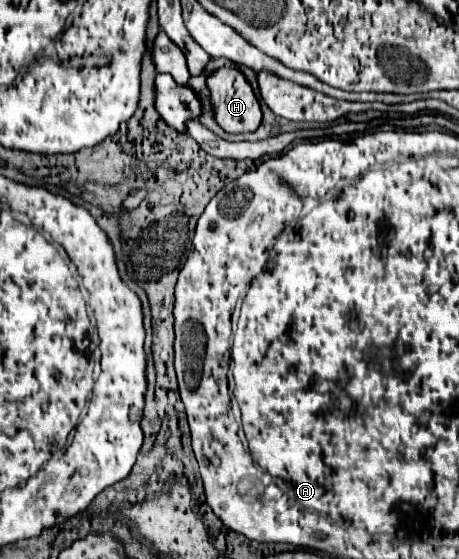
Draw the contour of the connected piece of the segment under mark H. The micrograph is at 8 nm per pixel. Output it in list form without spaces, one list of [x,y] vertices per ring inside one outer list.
[[[235,66],[231,68],[221,68],[217,70],[215,74],[211,74],[207,78],[207,86],[211,90],[211,100],[213,100],[213,108],[215,108],[215,120],[219,122],[219,126],[225,130],[225,132],[233,132],[233,134],[239,134],[239,132],[255,132],[261,124],[261,118],[263,118],[263,112],[261,112],[261,106],[259,106],[259,100],[251,88],[251,84],[247,82],[247,78],[243,76],[243,72]]]

